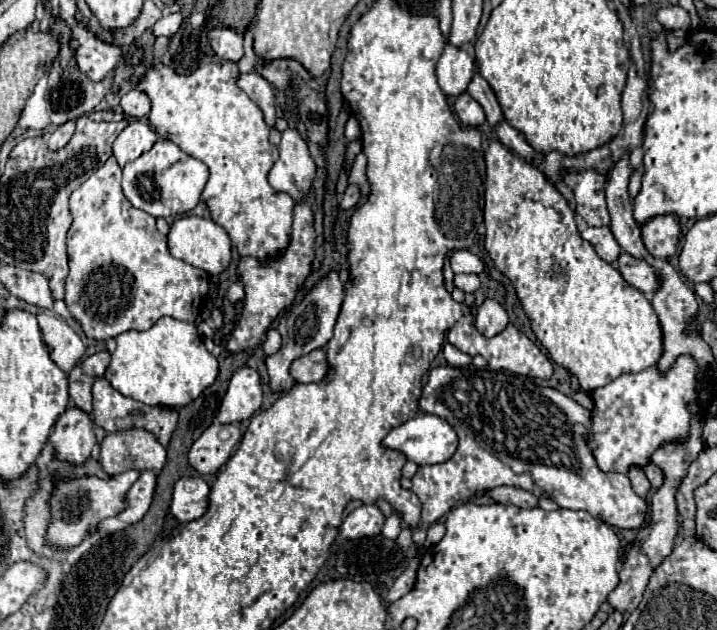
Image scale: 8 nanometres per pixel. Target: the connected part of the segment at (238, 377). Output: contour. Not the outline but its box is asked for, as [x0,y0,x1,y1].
[217,366,263,424]

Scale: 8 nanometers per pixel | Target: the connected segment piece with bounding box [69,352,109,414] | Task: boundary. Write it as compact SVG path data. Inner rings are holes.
M97 352L85 360L81 360L69 372L69 398L75 408L83 412L91 412L91 386L97 378L105 374L109 366L109 352Z

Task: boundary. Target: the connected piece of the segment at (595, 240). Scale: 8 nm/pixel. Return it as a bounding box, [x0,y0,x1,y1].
[581,226,621,262]

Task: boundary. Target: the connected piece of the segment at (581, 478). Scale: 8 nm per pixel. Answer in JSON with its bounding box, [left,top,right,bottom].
[413,366,647,528]

